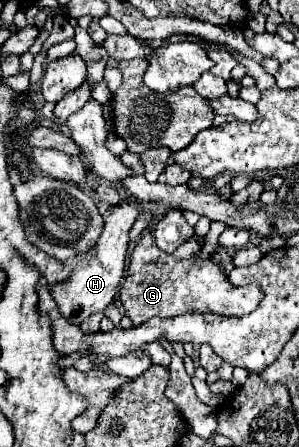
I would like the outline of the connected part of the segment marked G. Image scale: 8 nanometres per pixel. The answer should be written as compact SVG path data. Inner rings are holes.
M147 233L137 241L131 253L131 265L127 269L125 283L119 293L125 315L135 327L151 317L175 317L187 311L203 311L231 317L245 315L257 309L259 301L263 299L263 291L259 289L259 285L235 287L229 283L227 275L213 259L203 259L201 263L197 263L199 255L201 251L193 253L189 259L177 259L169 253L163 253L155 243L153 233Z

